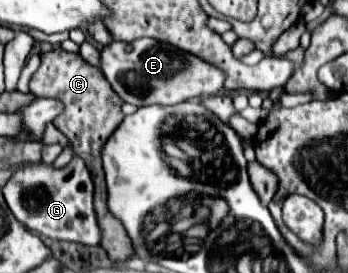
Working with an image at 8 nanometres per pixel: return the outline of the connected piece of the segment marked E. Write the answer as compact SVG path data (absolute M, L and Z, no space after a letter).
M154 38L128 42L110 42L100 50L100 70L114 92L128 104L178 104L190 98L208 98L222 90L224 74L204 60L180 52L178 48Z

